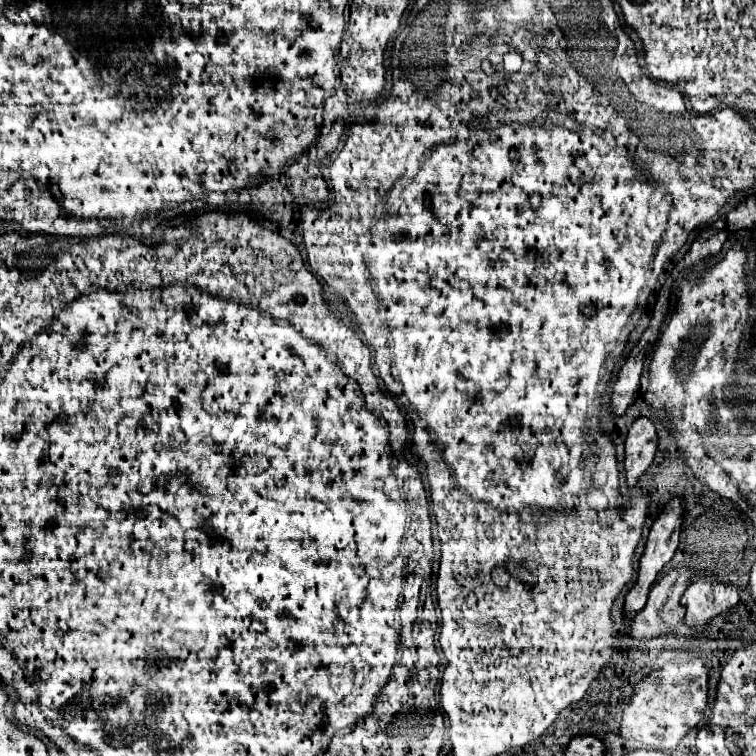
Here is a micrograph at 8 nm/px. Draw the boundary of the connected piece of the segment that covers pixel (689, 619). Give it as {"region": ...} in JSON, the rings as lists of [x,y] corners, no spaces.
{"region":[[[705,573],[701,577],[703,579],[693,581],[681,597],[681,603],[687,607],[685,623],[693,629],[705,625],[715,615],[721,615],[727,609],[735,607],[741,593],[741,589],[731,583],[721,581],[709,583],[709,577],[715,577],[713,573]]]}

